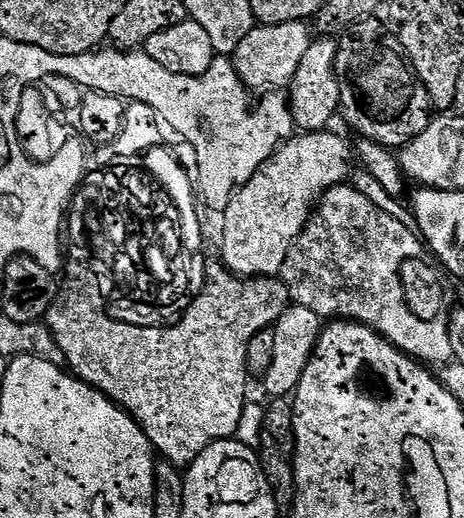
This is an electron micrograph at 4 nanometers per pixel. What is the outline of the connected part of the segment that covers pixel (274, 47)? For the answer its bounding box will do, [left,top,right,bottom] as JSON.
[231,22,311,92]

